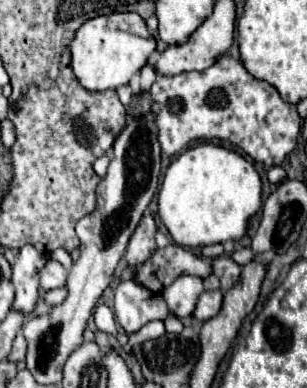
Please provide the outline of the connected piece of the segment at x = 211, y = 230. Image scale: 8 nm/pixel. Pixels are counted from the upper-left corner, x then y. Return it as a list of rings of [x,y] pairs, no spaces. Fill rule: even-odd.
[[[200,144],[182,152],[168,168],[160,194],[158,214],[176,244],[202,248],[240,240],[250,218],[262,208],[262,182],[254,166],[224,146]]]

